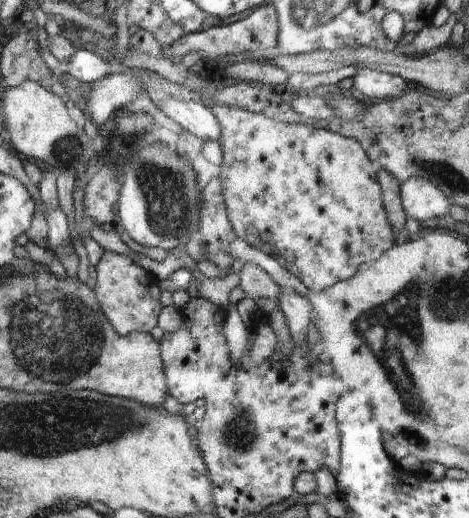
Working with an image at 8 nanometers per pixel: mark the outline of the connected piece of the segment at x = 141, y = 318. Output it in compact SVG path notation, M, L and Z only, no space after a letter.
M104 251L95 267L97 279L95 294L101 310L115 332L121 336L127 336L133 331L151 332L157 325L157 318L163 308L159 303L161 290L158 287L158 277L137 265L127 253Z

